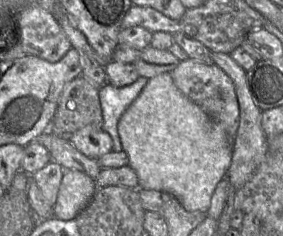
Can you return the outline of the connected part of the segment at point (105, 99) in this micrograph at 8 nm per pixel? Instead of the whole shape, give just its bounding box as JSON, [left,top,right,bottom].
[99,77,149,152]

